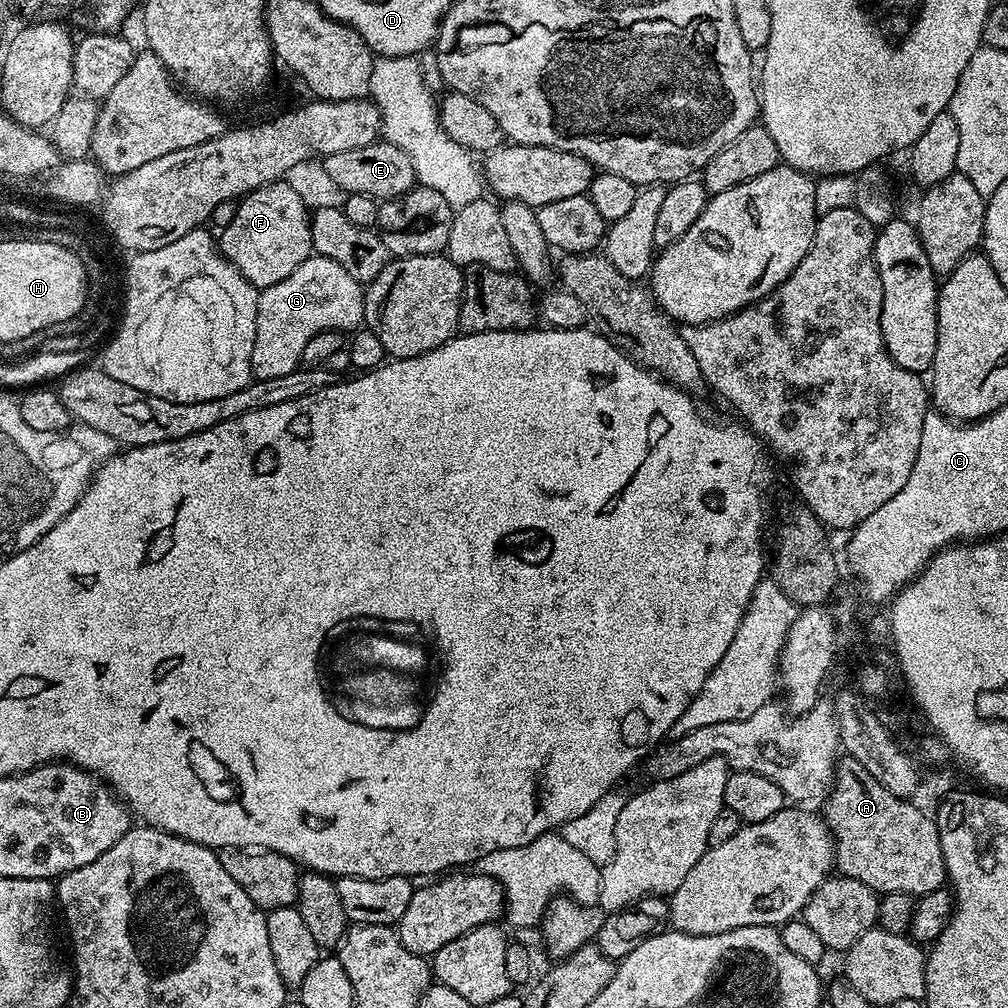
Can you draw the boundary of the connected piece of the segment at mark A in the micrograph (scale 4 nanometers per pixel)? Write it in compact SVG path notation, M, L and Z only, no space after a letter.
M841 759L836 766L836 779L832 781L831 791L823 801L822 809L824 822L832 832L832 843L836 845L835 867L843 875L870 886L878 894L905 892L919 898L945 887L948 871L942 858L938 826L929 813L927 816L914 803L911 799L896 797L856 760Z

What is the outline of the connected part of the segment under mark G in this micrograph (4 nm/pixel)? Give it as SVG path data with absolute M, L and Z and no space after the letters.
M309 256L290 278L259 289L256 337L252 351L252 374L257 380L279 378L301 367L302 350L314 334L334 330L345 334L364 324L365 285L338 262L325 256Z

